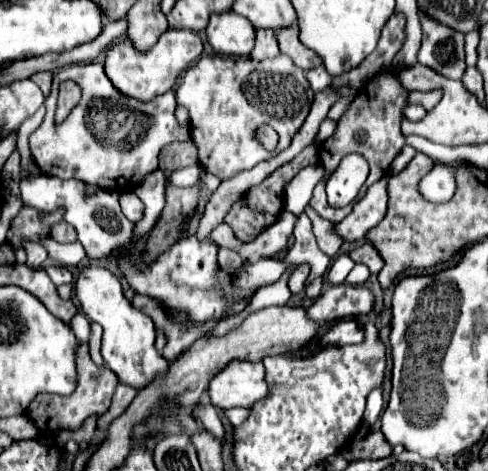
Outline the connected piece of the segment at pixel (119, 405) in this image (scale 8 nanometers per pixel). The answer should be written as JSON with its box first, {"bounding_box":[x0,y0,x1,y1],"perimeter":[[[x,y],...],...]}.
{"bounding_box":[98,383,138,429],"perimeter":[[[118,383],[116,391],[114,391],[114,397],[112,397],[110,409],[108,409],[104,415],[98,417],[98,427],[100,427],[100,429],[106,429],[112,419],[116,419],[118,415],[122,415],[122,413],[126,411],[126,407],[130,405],[130,401],[136,397],[136,393],[138,393],[138,391],[136,391],[134,387],[130,387],[130,385],[126,385],[126,383]]]}

